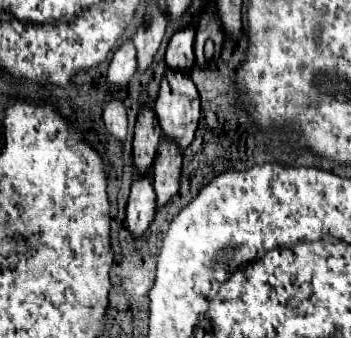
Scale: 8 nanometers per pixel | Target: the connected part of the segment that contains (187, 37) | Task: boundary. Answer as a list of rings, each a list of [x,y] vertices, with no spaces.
[[[191,26],[181,30],[181,32],[177,32],[169,40],[167,54],[165,54],[165,62],[167,62],[169,70],[189,76],[189,72],[191,72],[191,68],[195,64],[193,40],[195,40],[195,28],[191,28]]]

